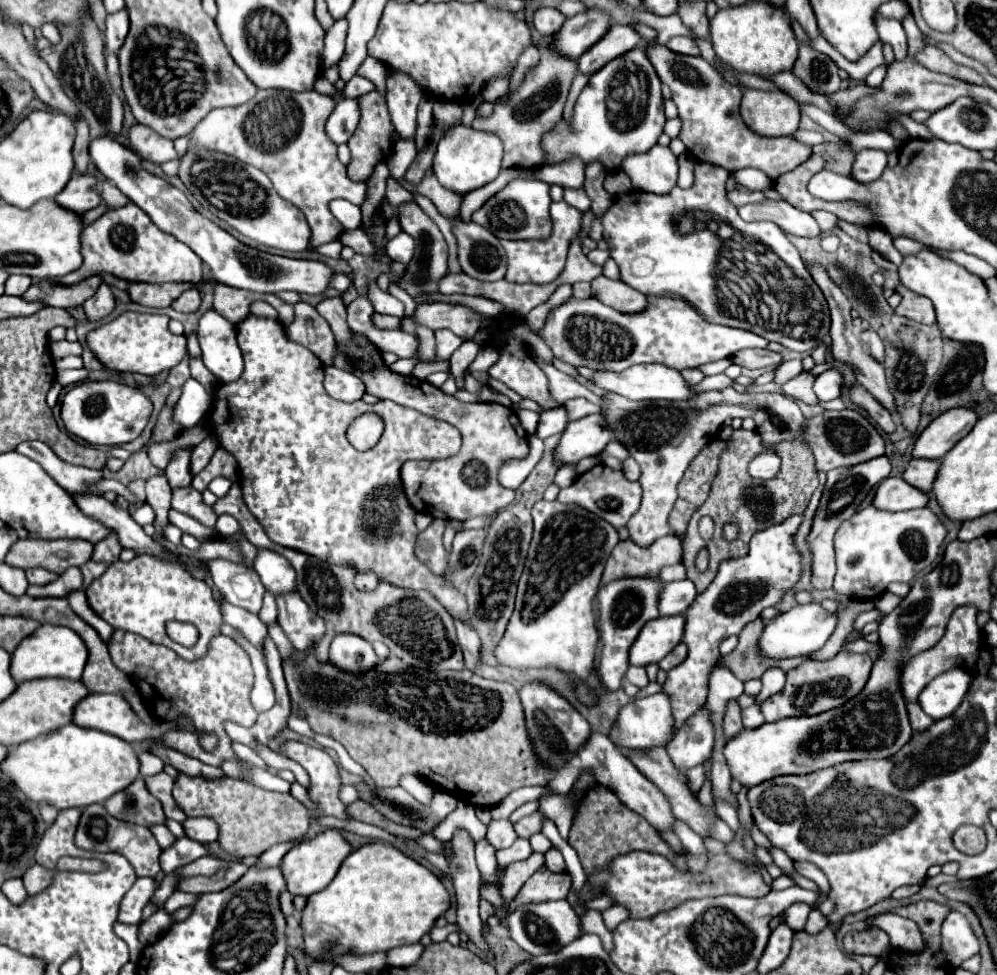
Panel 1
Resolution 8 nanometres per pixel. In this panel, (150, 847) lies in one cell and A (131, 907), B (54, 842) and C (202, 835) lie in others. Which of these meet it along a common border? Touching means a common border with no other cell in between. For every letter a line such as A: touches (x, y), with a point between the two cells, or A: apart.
A: touches (145, 876)
B: touches (75, 832)
C: apart

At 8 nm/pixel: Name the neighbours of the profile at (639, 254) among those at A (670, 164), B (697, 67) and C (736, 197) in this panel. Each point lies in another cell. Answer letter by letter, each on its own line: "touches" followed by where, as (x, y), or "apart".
A: touches (654, 193)
B: touches (715, 165)
C: touches (730, 201)

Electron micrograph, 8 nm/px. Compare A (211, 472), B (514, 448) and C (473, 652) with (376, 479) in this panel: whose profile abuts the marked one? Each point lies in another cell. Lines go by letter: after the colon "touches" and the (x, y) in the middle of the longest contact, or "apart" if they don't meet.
A: touches (235, 460)
B: touches (427, 458)
C: touches (462, 621)

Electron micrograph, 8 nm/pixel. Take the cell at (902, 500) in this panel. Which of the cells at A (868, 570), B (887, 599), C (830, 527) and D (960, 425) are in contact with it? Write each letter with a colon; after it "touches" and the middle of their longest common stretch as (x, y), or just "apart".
A: touches (897, 511)
B: apart
C: touches (883, 480)
D: apart

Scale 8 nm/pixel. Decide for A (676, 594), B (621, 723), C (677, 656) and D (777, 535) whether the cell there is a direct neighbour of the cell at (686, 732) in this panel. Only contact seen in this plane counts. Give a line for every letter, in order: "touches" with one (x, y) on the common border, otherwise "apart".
A: apart
B: touches (673, 738)
C: apart
D: touches (691, 716)

